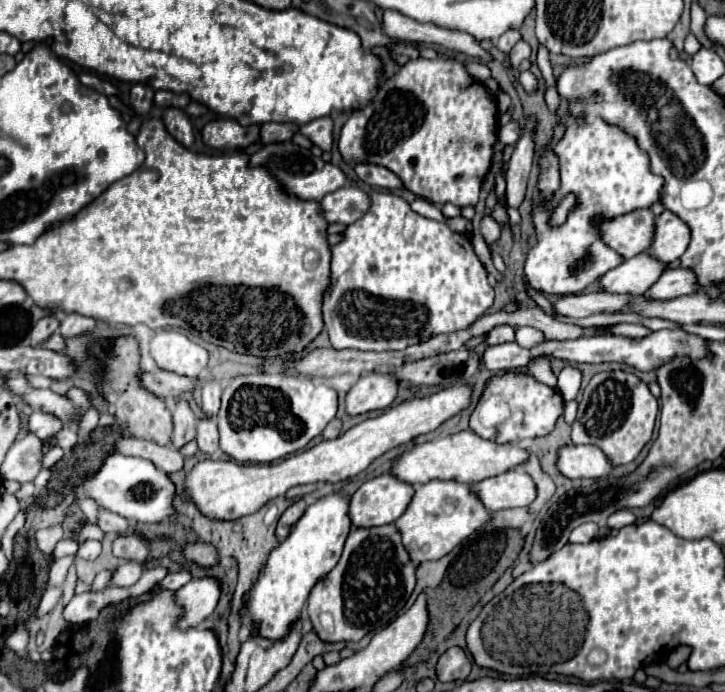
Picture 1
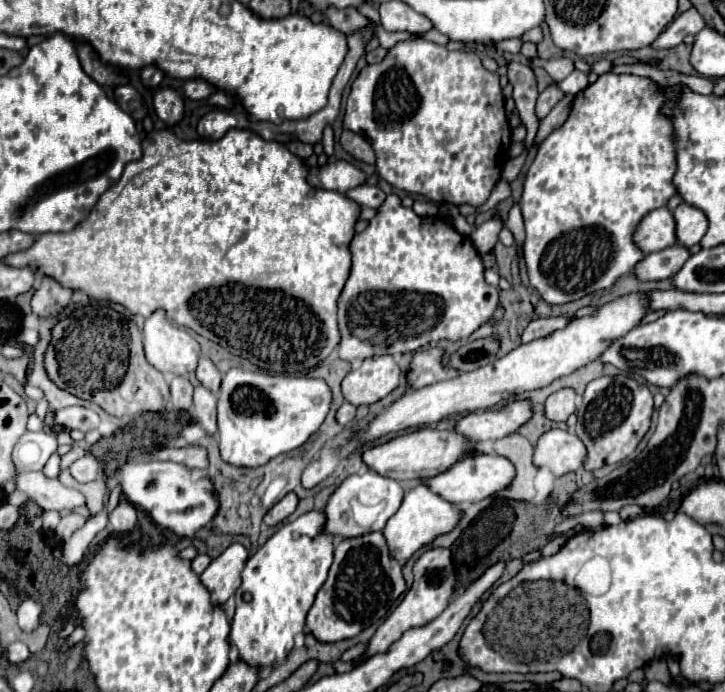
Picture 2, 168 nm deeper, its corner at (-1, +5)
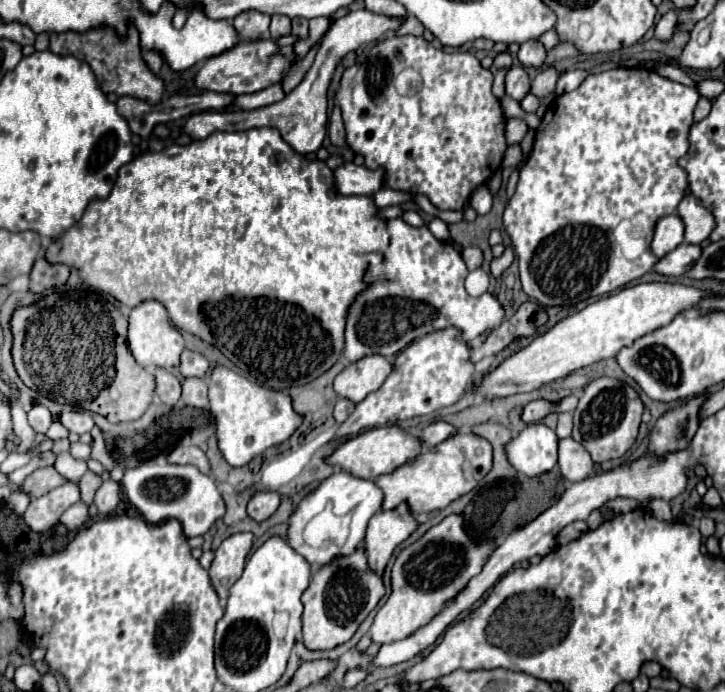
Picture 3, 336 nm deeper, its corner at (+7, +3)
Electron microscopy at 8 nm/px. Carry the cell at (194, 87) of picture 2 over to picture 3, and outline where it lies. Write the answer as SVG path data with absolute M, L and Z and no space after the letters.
M242 39L240 43L236 43L236 47L232 47L232 51L224 51L224 55L208 59L196 75L196 85L200 89L216 93L232 93L232 95L256 93L274 83L280 83L288 65L290 65L288 59L280 55L280 47L276 47L272 39L256 39L256 41Z

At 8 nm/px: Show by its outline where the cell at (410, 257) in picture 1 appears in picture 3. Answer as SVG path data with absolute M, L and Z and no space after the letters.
M390 219L388 231L390 247L380 263L368 267L364 277L368 287L348 311L344 347L348 361L358 361L374 353L392 357L414 339L446 327L462 329L462 339L472 341L504 321L504 307L494 295L470 297L466 293L464 279L468 269L452 243L438 241L426 225L412 227L402 219Z

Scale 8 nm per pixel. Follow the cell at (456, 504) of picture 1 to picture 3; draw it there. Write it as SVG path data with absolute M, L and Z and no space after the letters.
M400 505L394 511L378 511L366 529L364 551L368 555L368 569L382 575L388 559L410 533L418 527L416 517L410 513L408 505Z

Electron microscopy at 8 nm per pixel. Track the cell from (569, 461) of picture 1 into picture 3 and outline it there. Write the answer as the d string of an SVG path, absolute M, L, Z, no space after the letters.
M532 423L514 435L504 445L504 451L506 459L518 473L536 477L558 463L558 437L550 427Z

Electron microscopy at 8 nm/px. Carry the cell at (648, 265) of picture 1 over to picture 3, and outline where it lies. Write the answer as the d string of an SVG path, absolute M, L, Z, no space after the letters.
M682 243L678 249L664 255L656 263L654 269L662 275L668 275L668 277L680 277L692 269L692 263L696 263L696 259L700 259L700 251L702 251L700 245Z

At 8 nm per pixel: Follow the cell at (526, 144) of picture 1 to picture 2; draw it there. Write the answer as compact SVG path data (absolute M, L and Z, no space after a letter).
M548 85L548 87L540 93L540 97L538 97L538 103L536 103L536 117L542 121L542 119L550 113L550 109L552 109L562 97L564 97L564 93L562 93L560 89L556 89L554 85Z

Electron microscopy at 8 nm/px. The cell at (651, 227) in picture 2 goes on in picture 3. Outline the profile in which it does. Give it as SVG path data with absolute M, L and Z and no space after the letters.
M666 215L656 225L652 253L656 257L664 257L678 245L682 245L682 241L684 241L684 223L680 223L678 215Z

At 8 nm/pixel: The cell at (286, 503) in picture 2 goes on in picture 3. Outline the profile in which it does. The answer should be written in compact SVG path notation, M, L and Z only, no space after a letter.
M256 491L248 501L248 515L254 521L268 519L280 505L280 495L274 491Z

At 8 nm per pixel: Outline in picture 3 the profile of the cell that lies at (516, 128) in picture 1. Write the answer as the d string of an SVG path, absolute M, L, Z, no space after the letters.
M512 67L506 75L506 93L520 101L530 91L530 79L528 75L520 75L520 67Z

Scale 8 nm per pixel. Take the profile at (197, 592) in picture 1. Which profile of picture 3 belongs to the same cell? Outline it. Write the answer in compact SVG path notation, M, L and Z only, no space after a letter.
M236 533L224 539L222 545L216 549L216 557L208 573L222 603L228 597L228 589L234 585L236 579L240 579L248 551L252 549L252 543L254 543L252 533Z

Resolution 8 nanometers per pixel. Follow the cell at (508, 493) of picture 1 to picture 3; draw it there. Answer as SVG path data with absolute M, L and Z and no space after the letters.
M458 431L456 435L452 435L452 439L446 439L434 449L420 453L416 459L412 459L412 463L404 463L404 467L398 467L396 471L380 475L376 479L376 485L384 491L382 511L392 511L400 503L406 503L416 517L436 509L444 509L454 499L472 491L490 469L492 445L474 433Z

